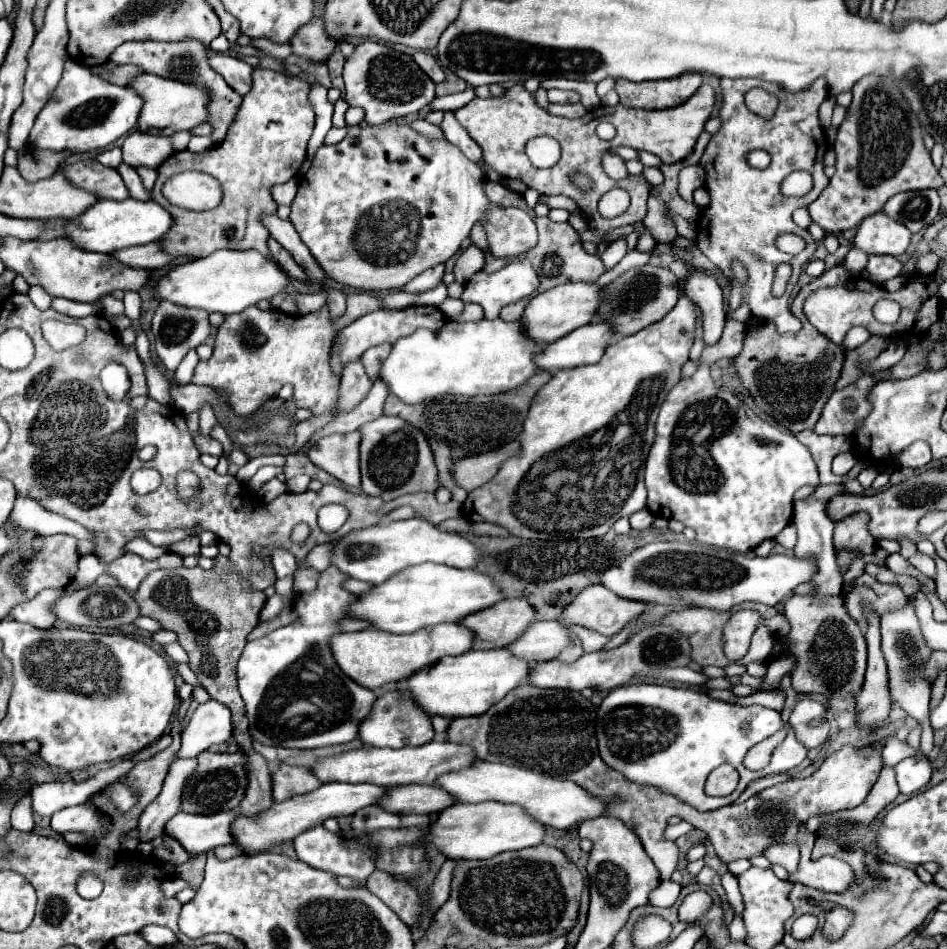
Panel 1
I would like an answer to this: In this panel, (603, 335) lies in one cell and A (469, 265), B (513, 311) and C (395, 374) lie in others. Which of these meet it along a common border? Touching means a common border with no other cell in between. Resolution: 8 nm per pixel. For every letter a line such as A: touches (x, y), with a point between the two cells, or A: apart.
A: apart
B: apart
C: touches (534, 355)

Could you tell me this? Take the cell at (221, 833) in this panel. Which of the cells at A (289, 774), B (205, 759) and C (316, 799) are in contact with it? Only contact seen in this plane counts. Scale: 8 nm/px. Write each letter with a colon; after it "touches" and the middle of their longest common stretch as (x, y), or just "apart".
A: apart
B: touches (207, 814)
C: touches (229, 829)

